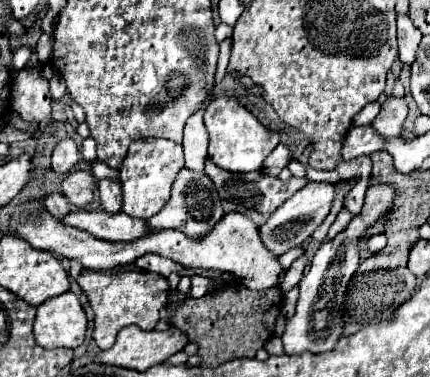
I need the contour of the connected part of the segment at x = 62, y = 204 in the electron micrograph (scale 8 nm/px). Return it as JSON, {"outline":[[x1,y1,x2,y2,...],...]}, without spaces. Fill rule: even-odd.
{"outline":[[52,190,52,192,48,192,46,198,44,198,44,206,46,206,46,210,48,210,50,214,54,214,56,218,64,216,64,214,70,210,68,200,64,198,64,194,60,194,60,190]]}

